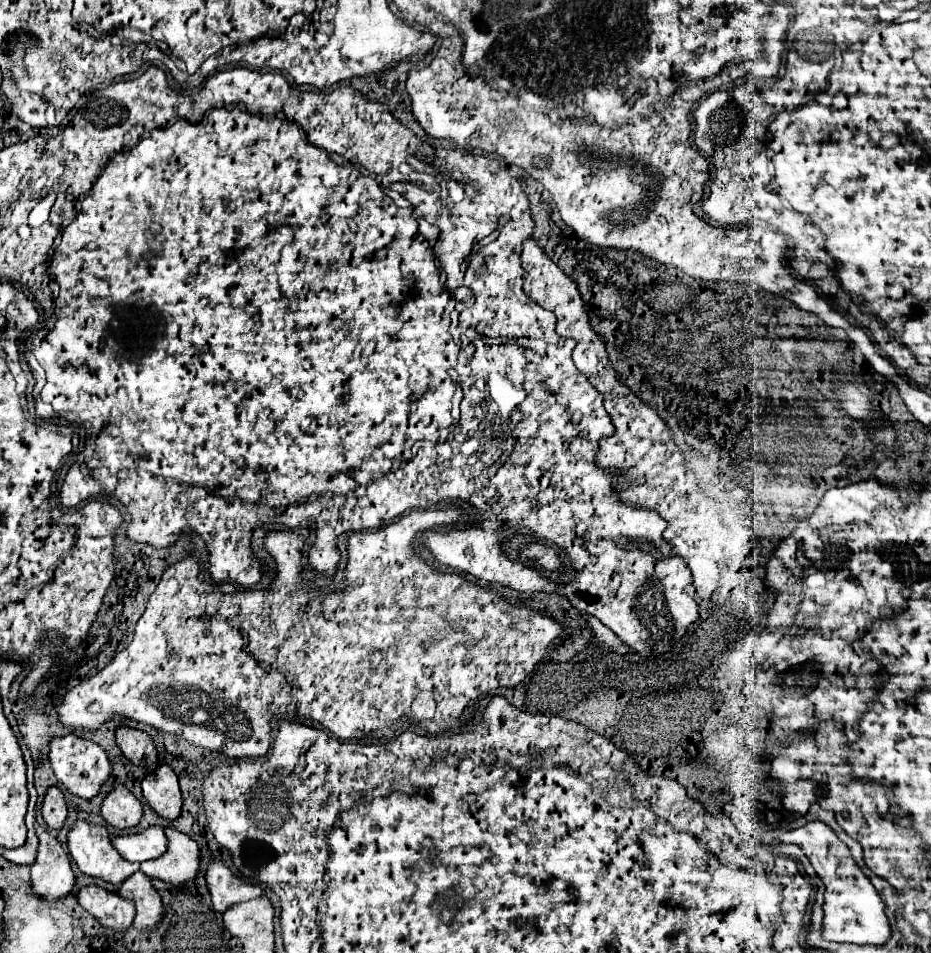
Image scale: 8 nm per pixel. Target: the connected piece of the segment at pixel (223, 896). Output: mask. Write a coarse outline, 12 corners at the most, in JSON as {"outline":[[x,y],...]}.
{"outline":[[212,861],[206,883],[218,913],[264,895]]}

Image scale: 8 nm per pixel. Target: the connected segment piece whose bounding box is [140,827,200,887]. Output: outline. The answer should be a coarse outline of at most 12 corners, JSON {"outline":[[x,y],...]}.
{"outline":[[166,829],[168,851],[142,863],[142,873],[174,887],[196,881],[196,841]]}

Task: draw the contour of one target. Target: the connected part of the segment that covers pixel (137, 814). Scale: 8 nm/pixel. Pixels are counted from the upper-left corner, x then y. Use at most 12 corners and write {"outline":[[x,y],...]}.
{"outline":[[124,785],[104,799],[102,817],[116,829],[136,827],[142,803]]}

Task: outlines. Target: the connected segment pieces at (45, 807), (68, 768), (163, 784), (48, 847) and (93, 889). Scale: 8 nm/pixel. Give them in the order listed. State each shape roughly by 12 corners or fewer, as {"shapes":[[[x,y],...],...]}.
{"shapes":[[[50,787],[42,803],[46,825],[60,831],[66,803],[58,787]],[[76,735],[50,743],[50,763],[76,797],[94,799],[112,765]],[[160,765],[142,781],[144,799],[164,819],[180,817],[178,777]],[[44,827],[32,865],[34,895],[74,895],[70,857]],[[98,885],[82,887],[78,903],[100,925],[126,931],[134,903]]]}

